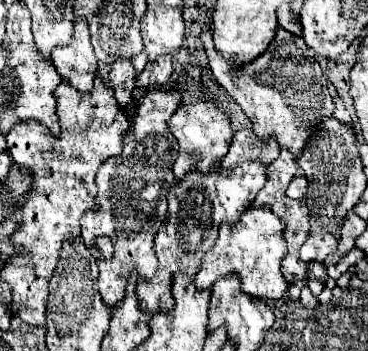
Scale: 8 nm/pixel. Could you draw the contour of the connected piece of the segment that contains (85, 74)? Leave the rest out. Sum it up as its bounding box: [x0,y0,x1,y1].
[51,19,97,91]

